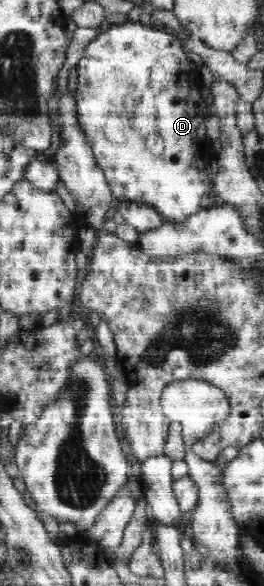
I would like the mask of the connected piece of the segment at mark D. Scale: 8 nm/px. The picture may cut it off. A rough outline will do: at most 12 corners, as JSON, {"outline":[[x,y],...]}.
{"outline":[[127,20],[77,66],[113,198],[183,223],[212,107],[175,34]]}

